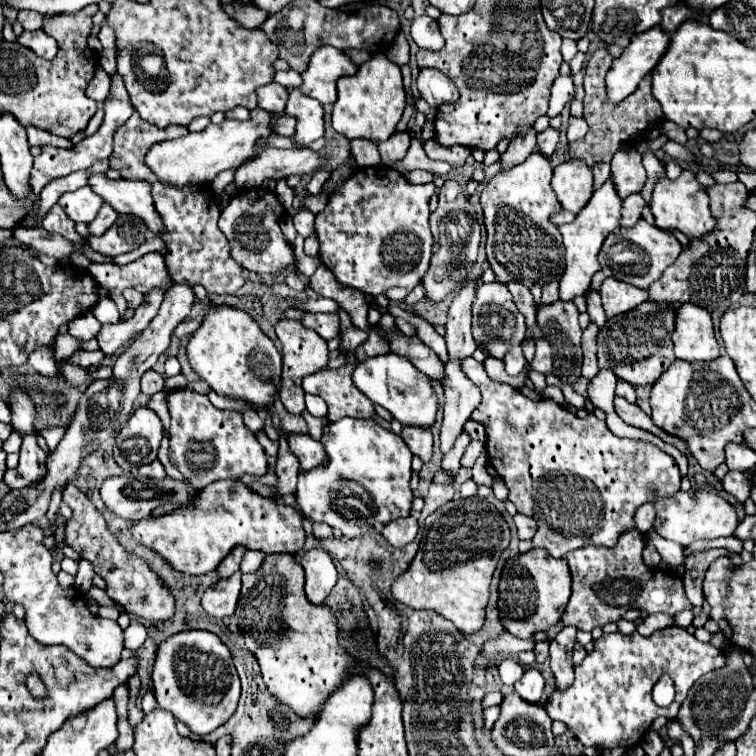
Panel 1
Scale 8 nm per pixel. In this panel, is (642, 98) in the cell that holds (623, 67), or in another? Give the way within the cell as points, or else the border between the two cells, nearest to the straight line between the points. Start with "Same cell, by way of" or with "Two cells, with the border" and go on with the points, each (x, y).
Two cells, with the border (614, 59), (612, 67), (608, 70), (605, 77), (608, 98), (614, 104), (622, 103), (626, 96), (636, 91), (642, 78), (651, 74)

